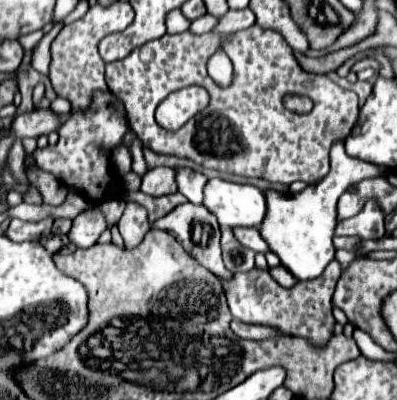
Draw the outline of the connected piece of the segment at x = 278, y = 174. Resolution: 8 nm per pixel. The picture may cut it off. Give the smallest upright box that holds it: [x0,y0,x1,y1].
[106,24,358,184]

